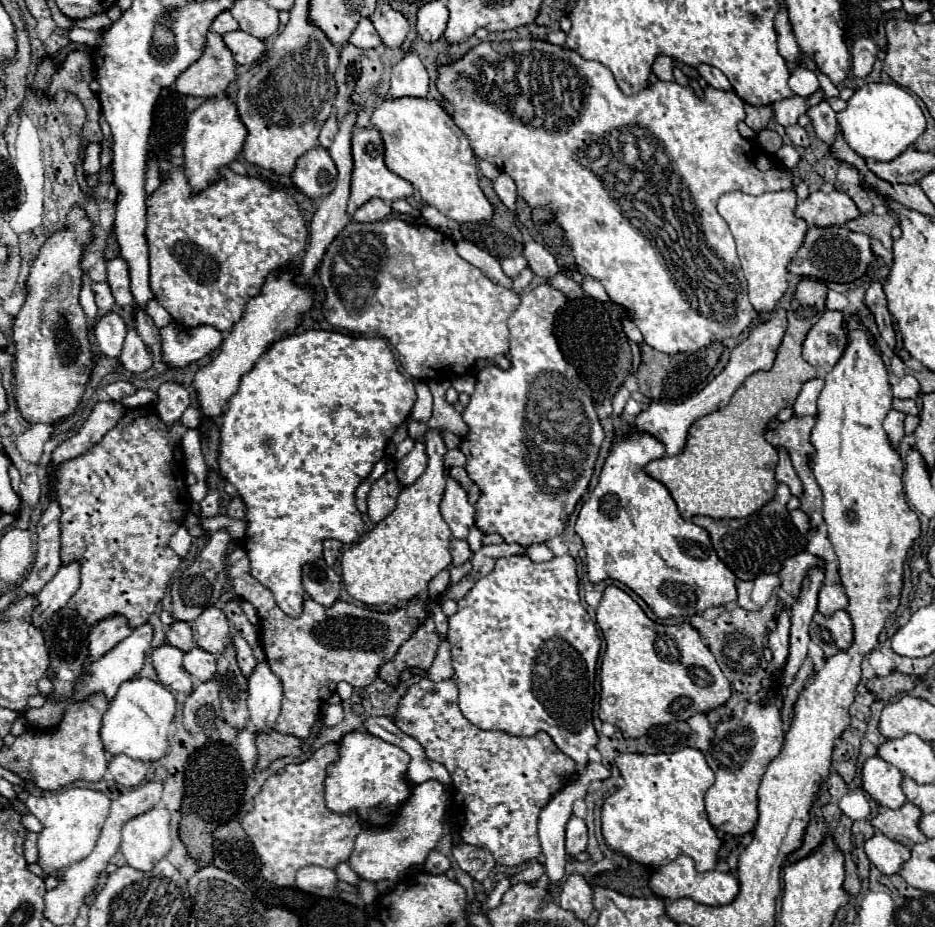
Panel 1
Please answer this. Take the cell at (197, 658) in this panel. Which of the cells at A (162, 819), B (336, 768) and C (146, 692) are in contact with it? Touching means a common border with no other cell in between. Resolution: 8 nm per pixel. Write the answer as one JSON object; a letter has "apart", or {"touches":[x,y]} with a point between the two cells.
{"A":"apart","B":"apart","C":"apart"}

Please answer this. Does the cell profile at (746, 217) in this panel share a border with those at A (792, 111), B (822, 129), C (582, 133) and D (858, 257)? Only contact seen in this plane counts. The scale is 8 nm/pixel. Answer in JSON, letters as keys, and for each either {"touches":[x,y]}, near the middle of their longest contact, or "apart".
{"A":"apart","B":"apart","C":{"touches":[734,238]},"D":{"touches":[798,249]}}

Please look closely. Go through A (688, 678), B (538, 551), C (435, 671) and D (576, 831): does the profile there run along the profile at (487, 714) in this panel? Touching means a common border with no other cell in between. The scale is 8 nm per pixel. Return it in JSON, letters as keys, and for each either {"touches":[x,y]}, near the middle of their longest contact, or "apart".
{"A":{"touches":[598,628]},"B":{"touches":[537,561]},"C":{"touches":[450,657]},"D":"apart"}

